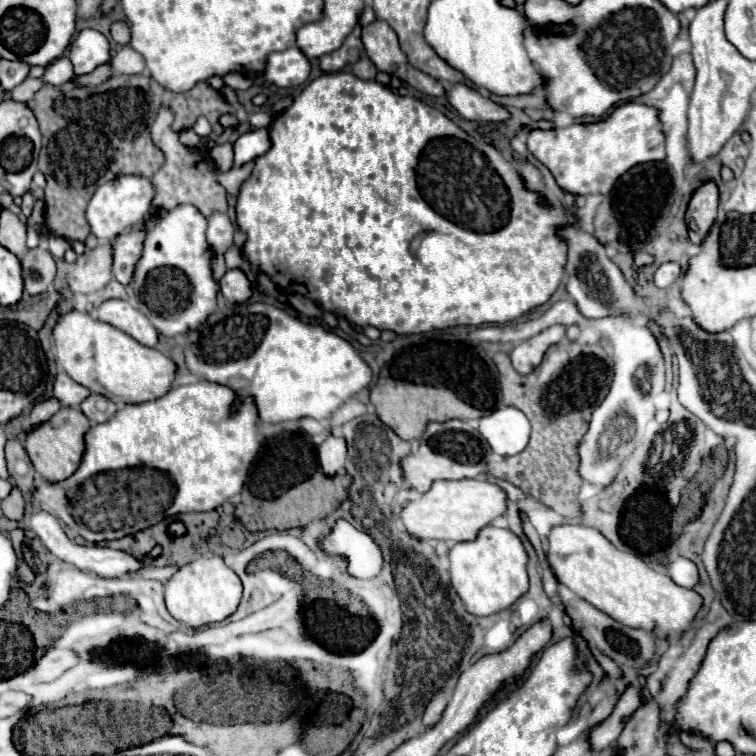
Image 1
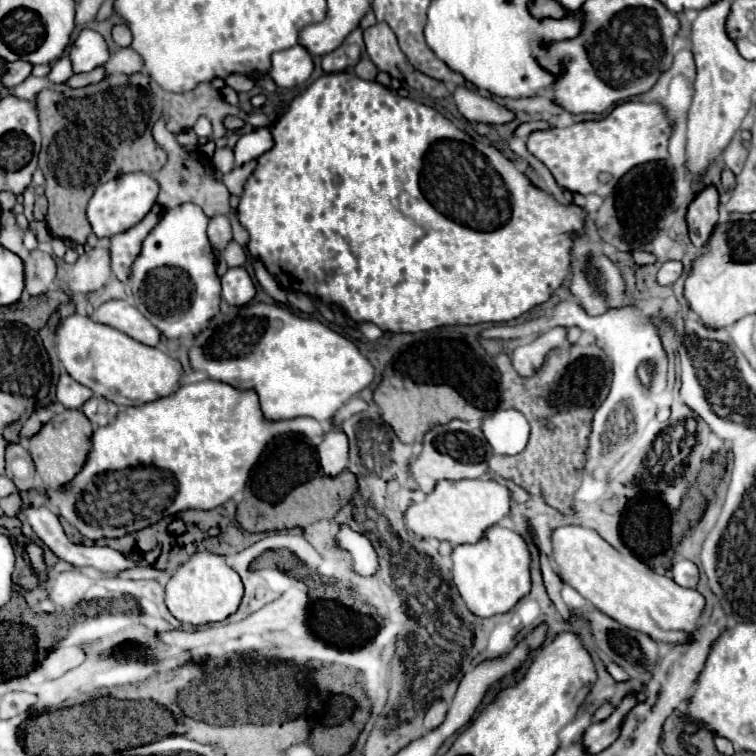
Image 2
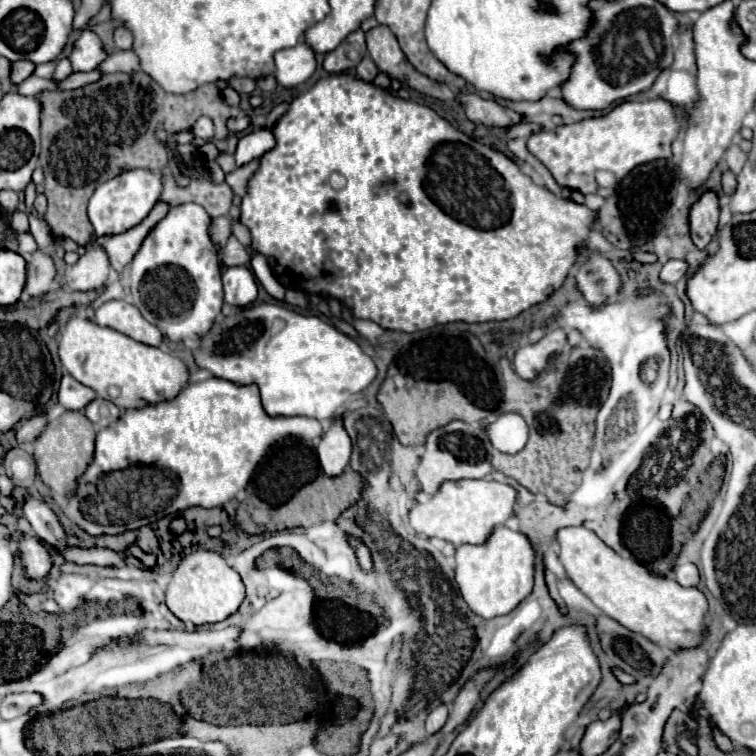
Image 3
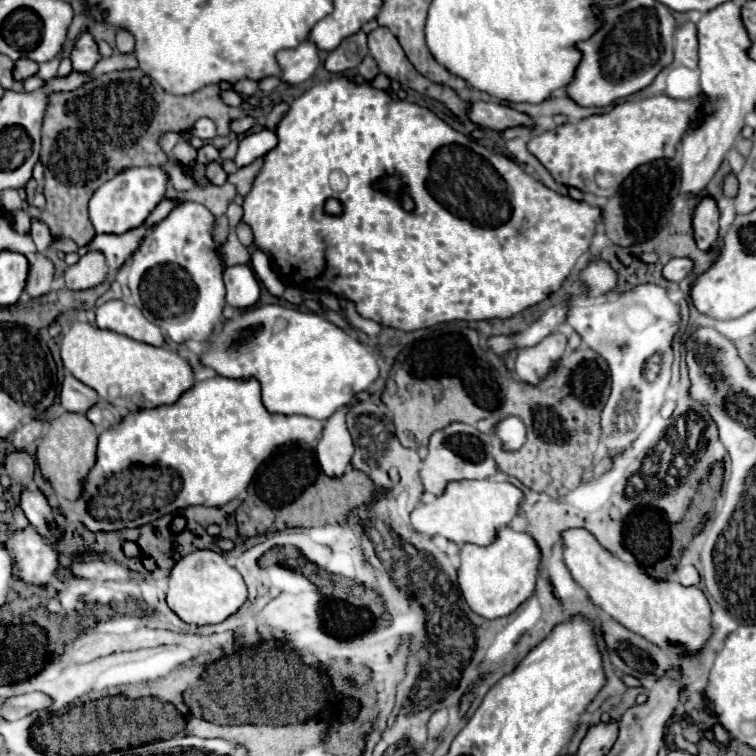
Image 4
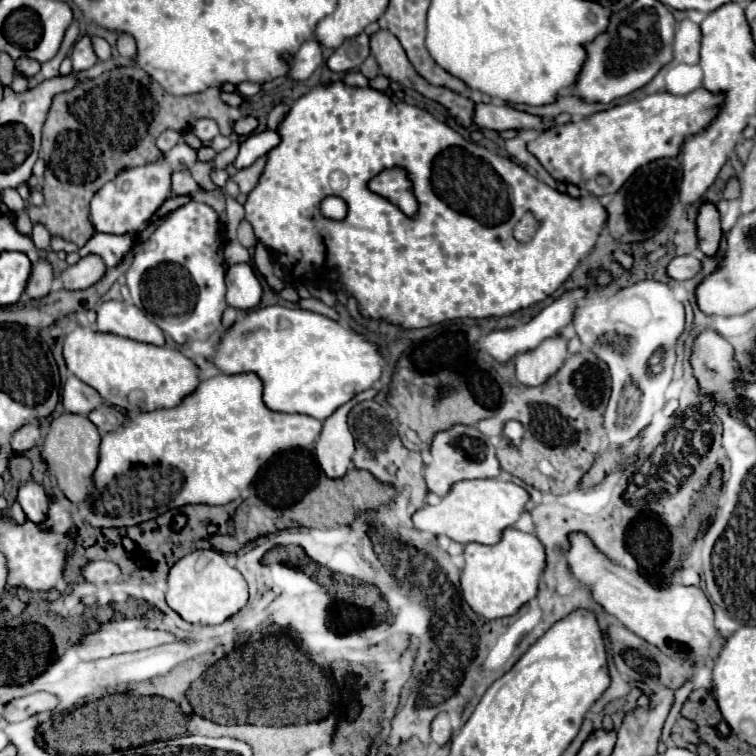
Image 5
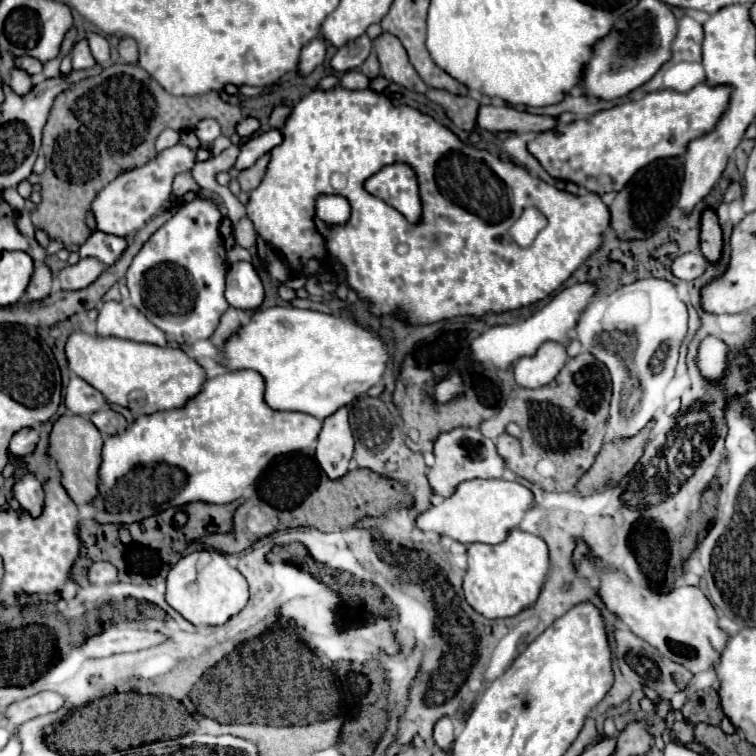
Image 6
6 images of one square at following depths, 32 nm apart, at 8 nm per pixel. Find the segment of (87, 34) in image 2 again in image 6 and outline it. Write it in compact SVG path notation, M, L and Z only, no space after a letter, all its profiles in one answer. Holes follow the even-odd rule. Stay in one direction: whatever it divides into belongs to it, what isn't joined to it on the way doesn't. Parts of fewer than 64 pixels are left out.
M80 40L74 48L72 48L72 68L74 70L88 70L92 66L96 66L96 60L88 48L86 40Z

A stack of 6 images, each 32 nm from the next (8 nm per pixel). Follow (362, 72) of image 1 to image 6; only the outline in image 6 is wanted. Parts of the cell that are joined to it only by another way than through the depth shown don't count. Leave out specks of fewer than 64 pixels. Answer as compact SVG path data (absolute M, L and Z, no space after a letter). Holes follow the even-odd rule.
M370 52L370 56L366 58L366 62L362 64L360 70L362 70L368 78L380 76L380 62L378 62L378 58L376 58L376 52Z

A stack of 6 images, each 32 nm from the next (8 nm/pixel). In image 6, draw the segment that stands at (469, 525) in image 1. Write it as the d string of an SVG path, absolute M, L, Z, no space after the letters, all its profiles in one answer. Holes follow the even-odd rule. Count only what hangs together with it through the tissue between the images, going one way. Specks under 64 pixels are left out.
M470 480L456 488L454 496L446 498L442 504L432 506L428 512L420 514L416 524L424 532L438 532L450 536L462 544L500 544L508 538L508 532L518 528L524 514L530 510L534 494L530 488L518 482L506 480Z

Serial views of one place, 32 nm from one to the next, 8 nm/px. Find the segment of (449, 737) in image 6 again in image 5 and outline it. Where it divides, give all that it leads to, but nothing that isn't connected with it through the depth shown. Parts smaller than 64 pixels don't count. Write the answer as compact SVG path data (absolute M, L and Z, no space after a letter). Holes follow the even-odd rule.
M448 714L436 716L436 720L432 722L432 740L438 746L444 746L444 744L448 744L452 740L452 726L450 726Z

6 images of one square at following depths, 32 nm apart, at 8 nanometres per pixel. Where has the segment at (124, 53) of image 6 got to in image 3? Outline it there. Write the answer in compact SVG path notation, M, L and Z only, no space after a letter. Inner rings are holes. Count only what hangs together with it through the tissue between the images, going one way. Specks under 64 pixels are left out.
M124 26L116 28L116 32L114 32L114 40L116 40L116 46L118 46L120 50L130 50L130 48L132 48L132 42L134 42L132 34L130 34Z

